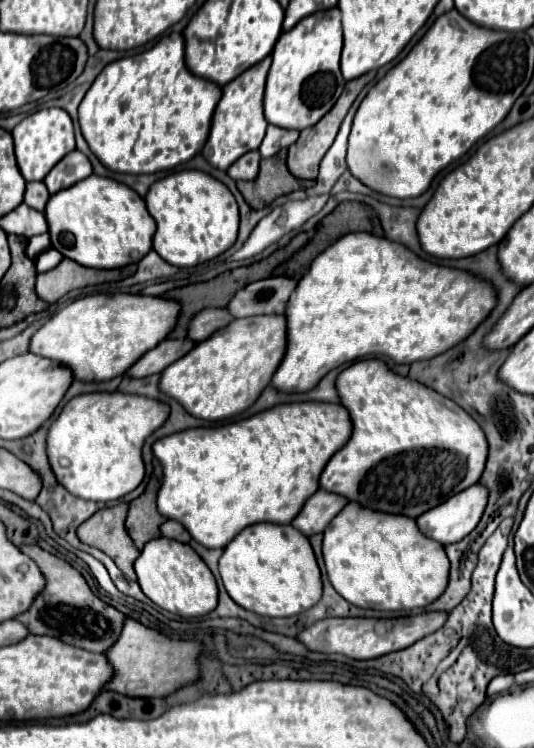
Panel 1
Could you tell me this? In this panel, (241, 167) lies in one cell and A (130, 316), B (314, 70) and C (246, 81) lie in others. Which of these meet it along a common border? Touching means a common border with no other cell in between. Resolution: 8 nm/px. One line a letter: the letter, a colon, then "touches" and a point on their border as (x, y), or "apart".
A: apart
B: apart
C: touches (240, 157)

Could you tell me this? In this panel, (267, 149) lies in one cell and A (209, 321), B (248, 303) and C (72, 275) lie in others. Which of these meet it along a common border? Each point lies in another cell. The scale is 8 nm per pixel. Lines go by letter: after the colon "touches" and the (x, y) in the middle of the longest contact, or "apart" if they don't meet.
A: apart
B: apart
C: apart

